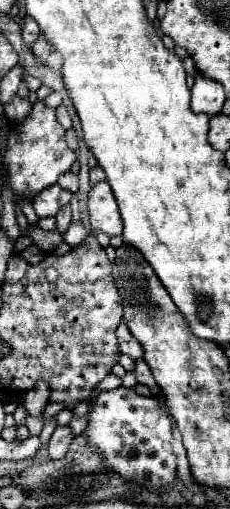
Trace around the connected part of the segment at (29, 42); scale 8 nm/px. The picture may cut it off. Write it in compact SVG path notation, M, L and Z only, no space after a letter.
M25 16L24 26L22 28L22 37L25 42L25 45L32 49L36 39L40 34L40 29L37 23L30 17Z

